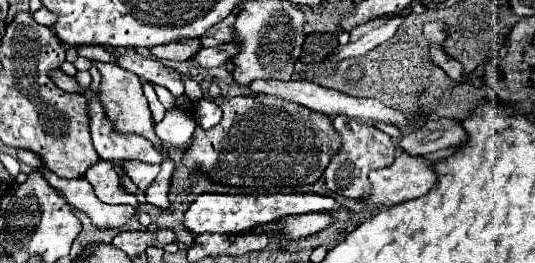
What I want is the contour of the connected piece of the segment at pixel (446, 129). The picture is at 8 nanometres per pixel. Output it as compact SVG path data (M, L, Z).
M427 120L421 128L417 128L411 134L405 134L399 142L399 148L411 156L429 154L441 148L457 146L465 140L465 132L461 130L461 124L457 120Z

